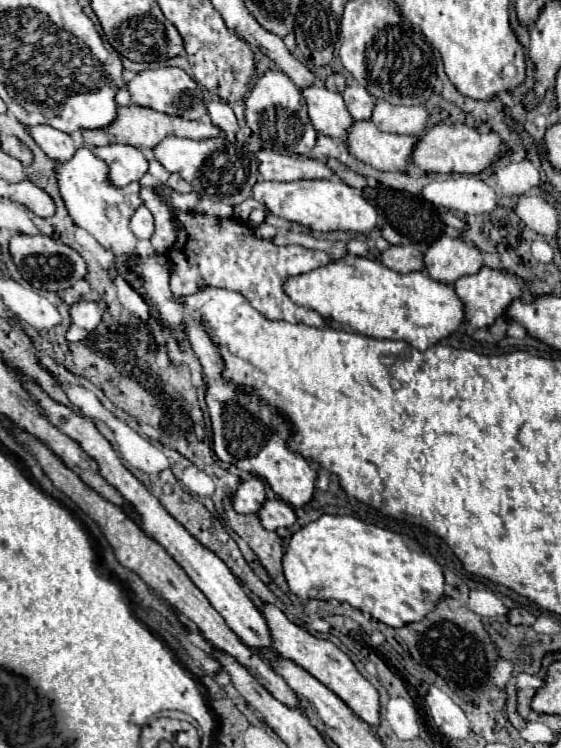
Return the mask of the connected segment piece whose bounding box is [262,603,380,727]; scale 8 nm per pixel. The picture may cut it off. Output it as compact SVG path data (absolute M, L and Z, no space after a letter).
M262 603L262 615L268 623L270 629L270 637L272 637L272 645L280 655L286 655L286 659L294 659L294 663L298 663L300 667L304 667L306 671L310 671L310 675L314 675L322 685L326 685L330 691L334 691L356 715L360 715L370 727L376 727L380 723L380 705L378 705L378 691L376 687L366 681L358 669L354 667L352 659L340 651L332 641L326 639L318 639L314 637L310 631L306 631L304 627L292 623L284 611L280 611L276 605L272 603Z

